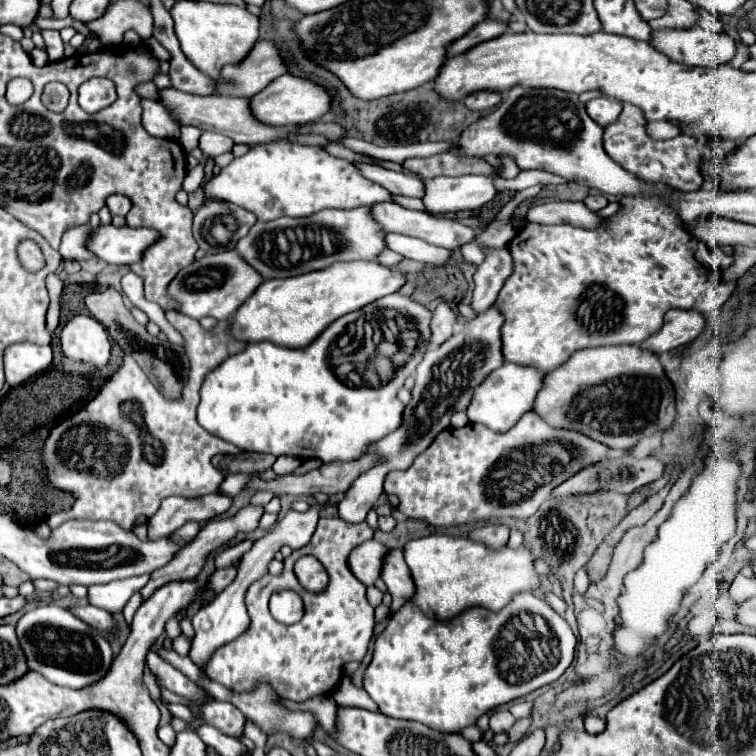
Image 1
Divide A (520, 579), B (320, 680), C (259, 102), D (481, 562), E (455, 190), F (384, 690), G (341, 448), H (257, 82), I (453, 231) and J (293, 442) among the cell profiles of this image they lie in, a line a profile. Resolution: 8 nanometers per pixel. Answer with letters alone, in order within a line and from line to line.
A D
B
C
E
F
G J
H
I

